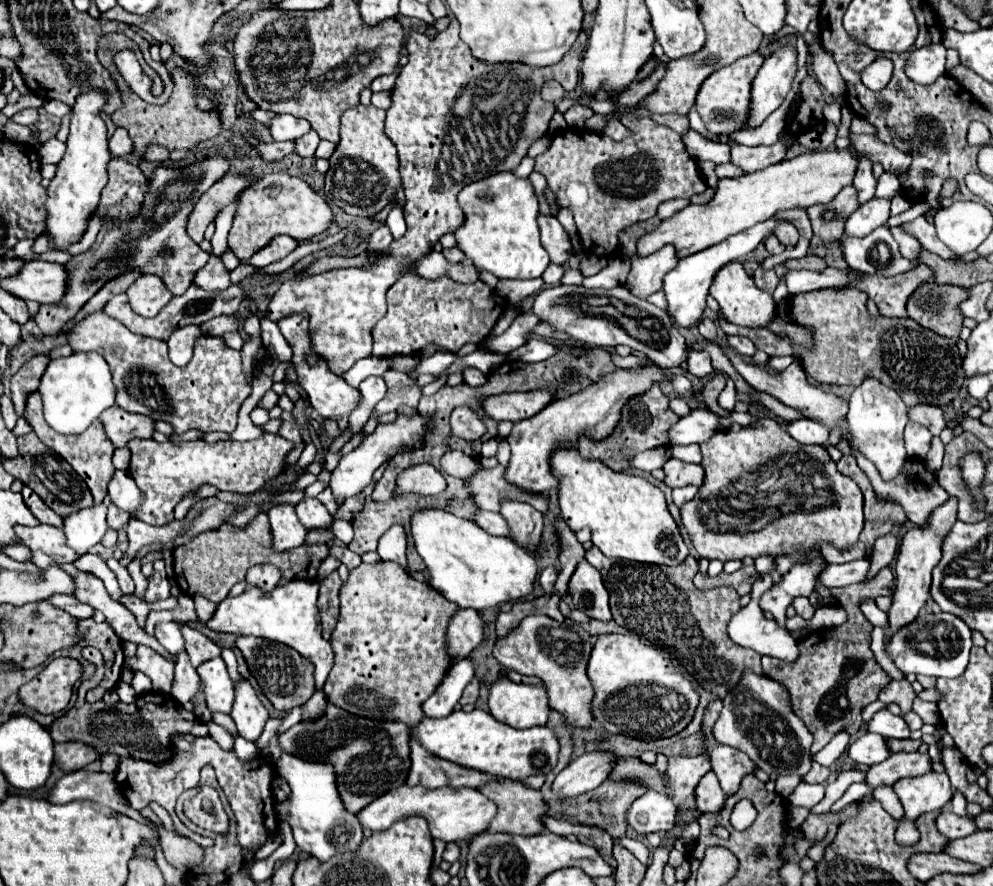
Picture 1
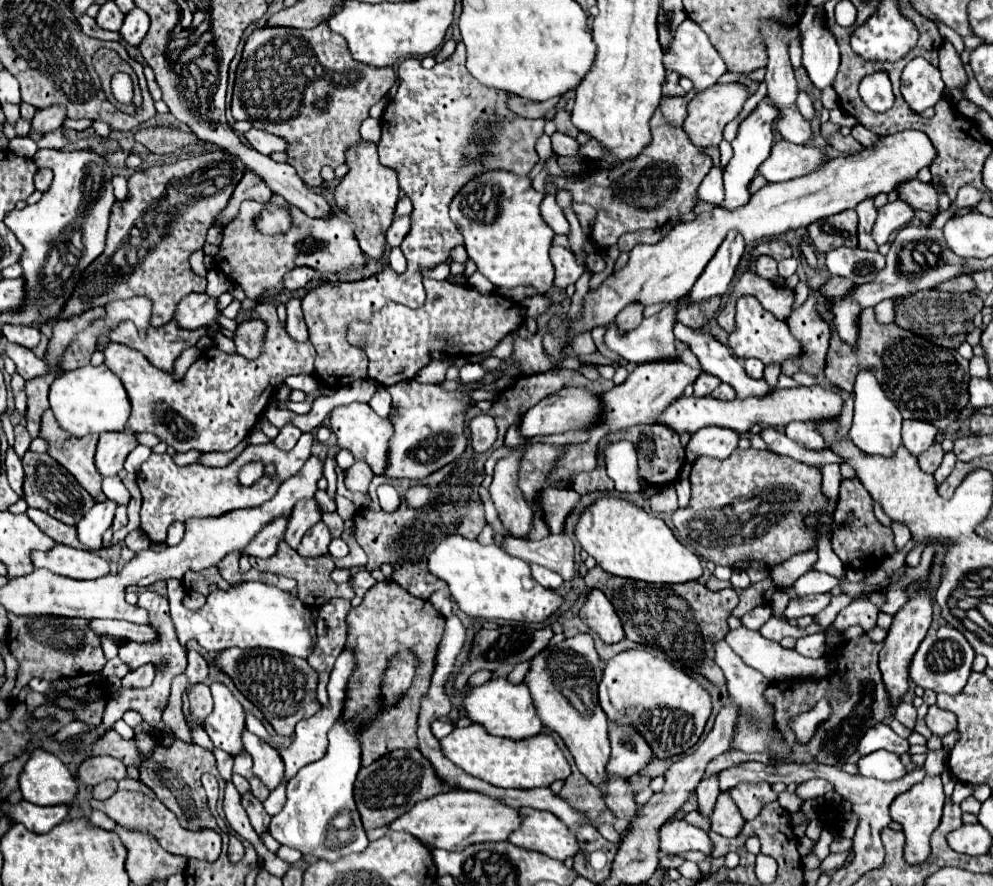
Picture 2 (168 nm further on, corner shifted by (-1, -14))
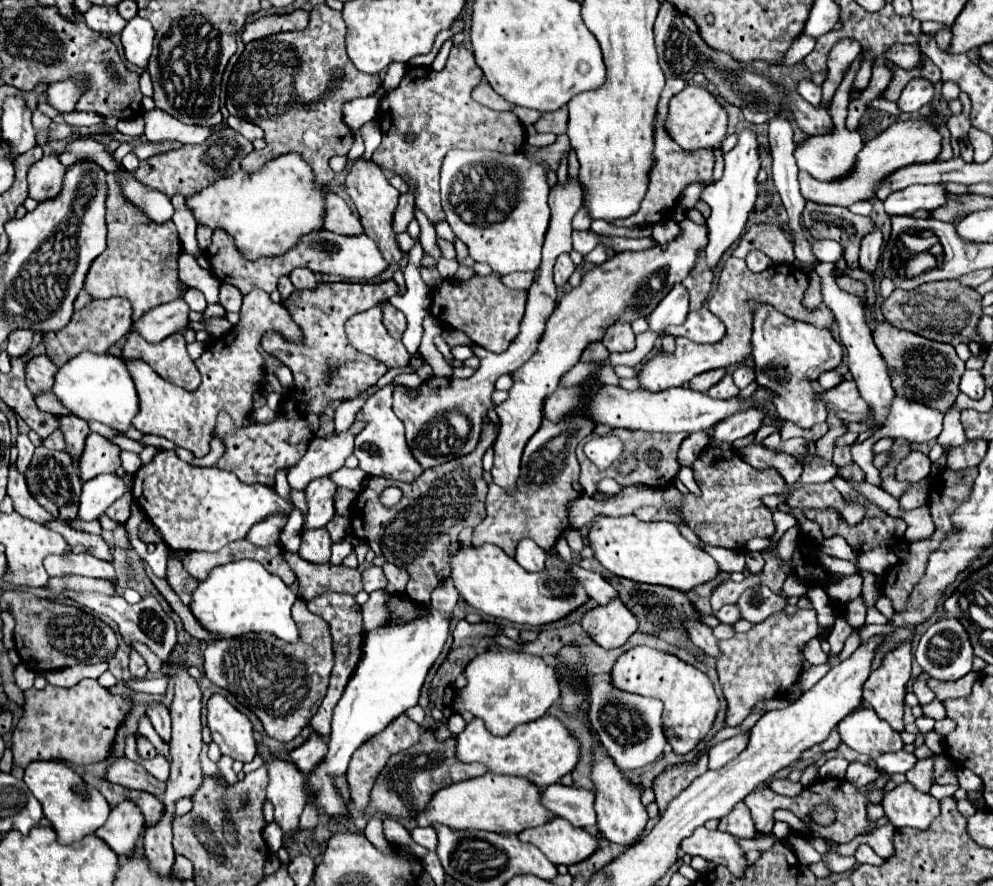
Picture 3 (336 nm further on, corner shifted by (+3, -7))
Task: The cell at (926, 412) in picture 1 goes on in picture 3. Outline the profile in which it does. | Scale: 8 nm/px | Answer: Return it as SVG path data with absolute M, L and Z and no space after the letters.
M911 451L897 467L897 479L913 479L921 481L929 475L931 471L931 459L923 451Z

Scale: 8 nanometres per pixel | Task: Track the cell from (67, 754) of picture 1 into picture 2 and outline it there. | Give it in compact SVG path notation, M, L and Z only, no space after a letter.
M95 756L81 764L77 778L89 786L95 786L109 778L119 782L121 778L127 778L127 766L121 760L111 756Z

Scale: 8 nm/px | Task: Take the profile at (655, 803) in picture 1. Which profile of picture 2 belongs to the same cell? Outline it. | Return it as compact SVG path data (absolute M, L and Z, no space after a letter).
M673 820L659 830L661 852L665 854L685 854L689 850L699 850L705 856L711 856L713 842L709 834L701 828L687 824L685 820Z

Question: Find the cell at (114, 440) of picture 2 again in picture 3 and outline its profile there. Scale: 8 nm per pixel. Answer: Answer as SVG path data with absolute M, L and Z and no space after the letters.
M91 433L81 455L81 479L89 481L101 473L117 473L121 467L121 449L99 433Z

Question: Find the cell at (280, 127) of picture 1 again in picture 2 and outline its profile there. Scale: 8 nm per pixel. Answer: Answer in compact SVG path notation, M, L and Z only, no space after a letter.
M251 128L251 130L247 130L243 136L245 136L245 140L249 142L251 148L255 148L257 152L261 152L261 154L265 154L265 156L269 156L271 152L285 152L285 148L287 148L287 144L285 144L283 138L273 136L273 134L269 134L269 132L265 132L265 130Z

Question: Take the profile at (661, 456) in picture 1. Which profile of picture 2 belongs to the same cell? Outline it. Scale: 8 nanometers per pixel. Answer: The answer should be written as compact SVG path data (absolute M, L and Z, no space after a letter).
M625 440L611 442L603 448L603 458L607 476L615 482L617 492L633 494L641 490L643 480L639 480L637 474L637 458L633 446L627 446Z

